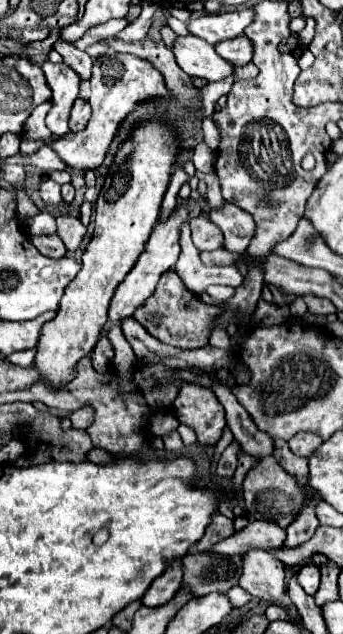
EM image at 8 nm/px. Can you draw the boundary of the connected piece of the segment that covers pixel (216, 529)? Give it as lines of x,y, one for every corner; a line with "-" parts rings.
217,513
215,519
213,519
213,523
211,523
211,527
207,527
203,539
195,545
195,549
197,549
199,553
209,551
215,543
219,543
219,541
231,537
233,533
235,533
235,529
233,529
233,521
227,519
225,515
221,515
221,513

